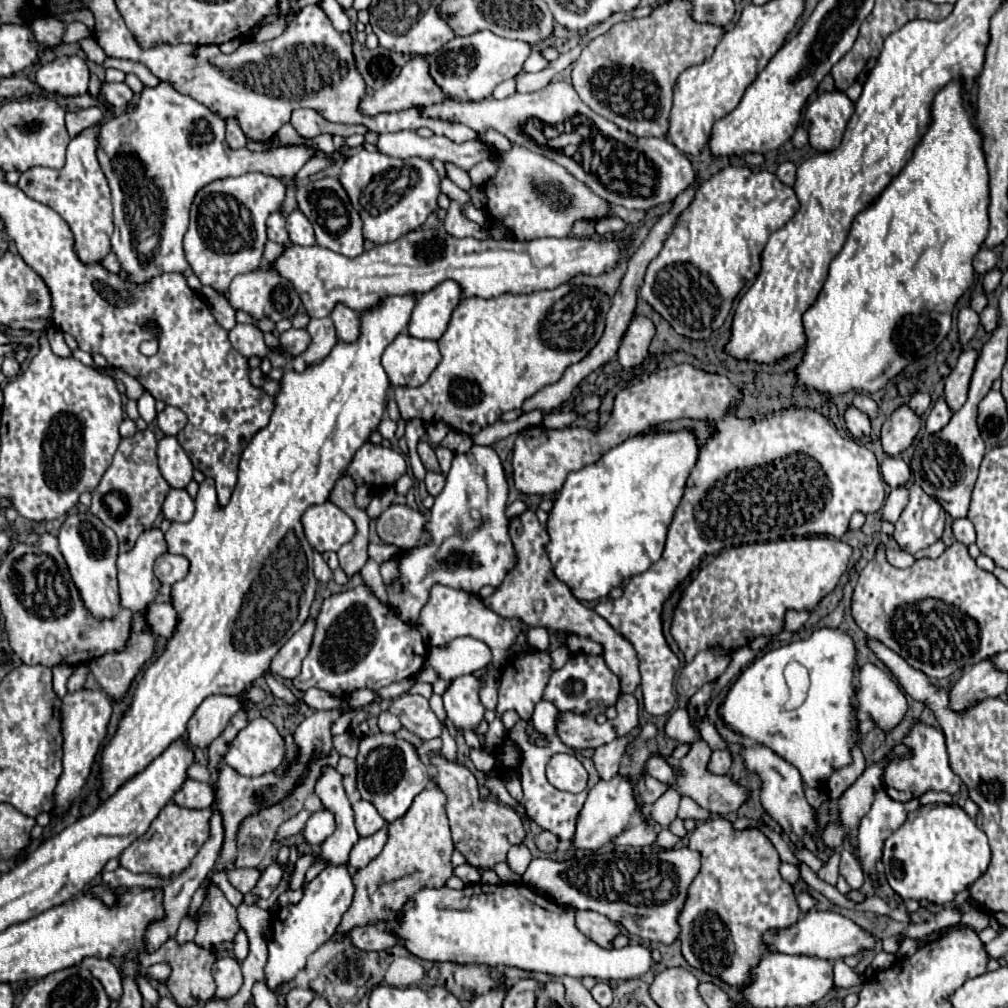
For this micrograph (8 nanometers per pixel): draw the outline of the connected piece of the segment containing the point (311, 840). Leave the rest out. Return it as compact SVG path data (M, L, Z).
M322 809L318 813L312 813L306 821L306 827L302 829L302 837L308 845L322 845L326 837L334 833L334 815L328 809Z

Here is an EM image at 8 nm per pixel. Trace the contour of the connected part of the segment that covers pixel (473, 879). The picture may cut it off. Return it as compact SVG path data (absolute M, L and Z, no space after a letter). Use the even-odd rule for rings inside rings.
M460 865L460 867L456 867L456 869L454 869L454 875L460 877L466 885L480 883L480 875L478 875L478 871L476 871L474 867L470 867L470 865Z

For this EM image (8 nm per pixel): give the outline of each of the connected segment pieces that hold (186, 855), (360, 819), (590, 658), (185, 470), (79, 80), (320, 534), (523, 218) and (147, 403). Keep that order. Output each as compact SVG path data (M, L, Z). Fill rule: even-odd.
M174 801L166 803L158 813L158 817L150 823L148 831L142 837L134 839L134 843L120 853L118 857L120 865L132 873L148 873L164 879L182 873L184 869L190 867L198 849L208 841L210 817L212 817L212 809L196 811L196 809L180 807Z
M356 801L354 805L354 815L356 815L356 829L362 837L374 835L378 829L386 825L386 821L378 815L376 807L368 801Z
M576 653L568 659L568 663L554 671L546 689L544 689L544 701L550 701L558 711L574 711L574 713L586 713L598 705L612 707L618 701L620 695L620 681L618 677L606 667L602 655L584 655Z
M164 435L158 441L158 463L162 477L176 489L184 489L192 481L192 463L176 437Z
M58 57L36 71L36 83L54 95L76 97L88 91L88 67L80 57Z
M332 501L308 507L302 515L302 527L306 541L318 553L338 551L356 533L354 521Z
M512 145L508 153L502 155L500 165L500 187L496 191L486 191L488 195L488 215L502 223L518 241L530 241L540 237L568 237L572 223L580 219L598 221L610 215L610 205L598 199L584 183L578 183L564 167L542 159L526 151L526 147ZM512 171L512 175L508 175Z
M144 393L138 399L138 413L146 423L152 423L156 417L156 409L154 409L154 397L150 393Z

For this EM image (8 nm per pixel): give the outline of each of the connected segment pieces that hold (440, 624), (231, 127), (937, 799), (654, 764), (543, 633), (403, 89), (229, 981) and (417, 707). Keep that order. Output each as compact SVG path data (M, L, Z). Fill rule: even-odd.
M434 585L434 591L430 591L430 601L422 609L422 615L418 619L418 629L422 631L422 637L430 645L440 645L440 643L450 643L456 637L468 635L478 641L484 641L494 657L492 657L492 667L500 667L506 661L506 651L508 647L516 641L516 635L522 631L524 623L520 619L506 619L488 609L482 599L474 593L458 591L452 587L438 587Z
M226 119L226 141L230 147L234 149L240 149L240 147L246 147L246 137L238 125L236 119Z
M928 791L920 797L920 803L922 805L928 805L928 803L952 803L952 795L950 793L936 793L936 791Z
M652 757L646 761L642 775L650 775L662 783L674 783L674 771L662 757Z
M530 627L530 629L524 631L524 637L534 649L538 649L538 651L546 651L548 649L550 641L548 641L548 631L544 627Z
M412 57L400 71L400 75L380 87L378 91L366 91L364 99L358 105L362 115L374 117L378 113L402 111L422 103L438 103L446 99L438 85L430 79L426 61L422 57Z
M218 957L218 961L212 967L212 975L216 981L218 999L230 999L242 987L240 963L234 957Z
M402 695L390 705L390 711L398 715L402 727L418 735L422 741L440 737L442 733L438 717L426 705L426 699L422 695Z

